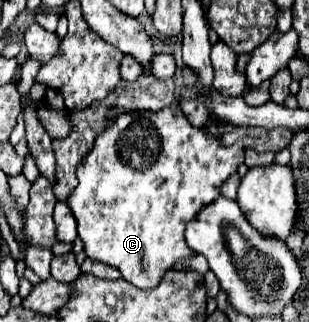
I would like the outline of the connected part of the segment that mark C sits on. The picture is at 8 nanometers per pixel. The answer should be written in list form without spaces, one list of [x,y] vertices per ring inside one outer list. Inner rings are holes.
[[[172,103],[158,113],[132,111],[108,119],[104,131],[94,139],[92,149],[84,155],[76,171],[78,185],[66,199],[78,221],[78,237],[84,243],[86,255],[116,267],[128,283],[134,283],[140,289],[156,287],[164,271],[172,269],[176,261],[196,255],[184,239],[184,227],[196,219],[200,209],[218,199],[222,183],[236,173],[242,161],[244,147],[240,147],[240,143],[222,147],[204,129],[192,127],[178,103]]]

